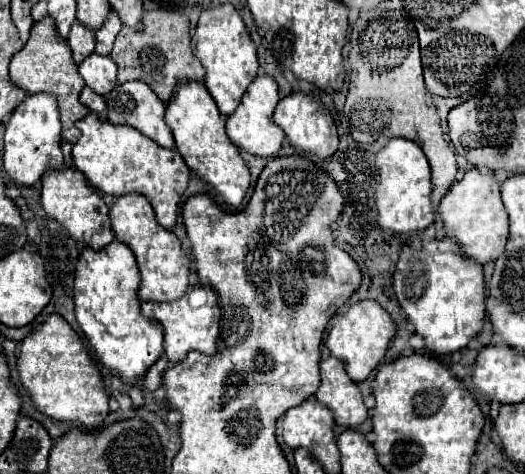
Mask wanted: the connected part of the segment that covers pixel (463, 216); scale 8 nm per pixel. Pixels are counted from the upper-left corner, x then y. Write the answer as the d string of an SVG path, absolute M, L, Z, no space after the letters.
M468 168L464 172L464 178L450 186L440 202L438 212L444 220L446 234L458 242L460 250L466 256L472 256L480 264L486 264L490 260L496 260L504 252L508 240L508 216L500 200L500 184L494 172Z

